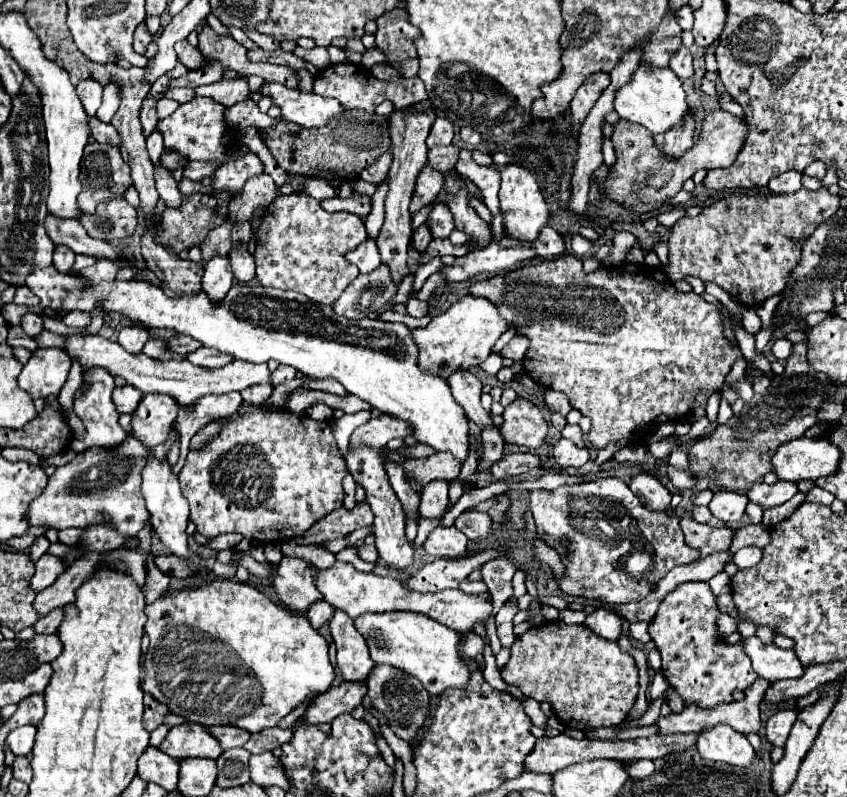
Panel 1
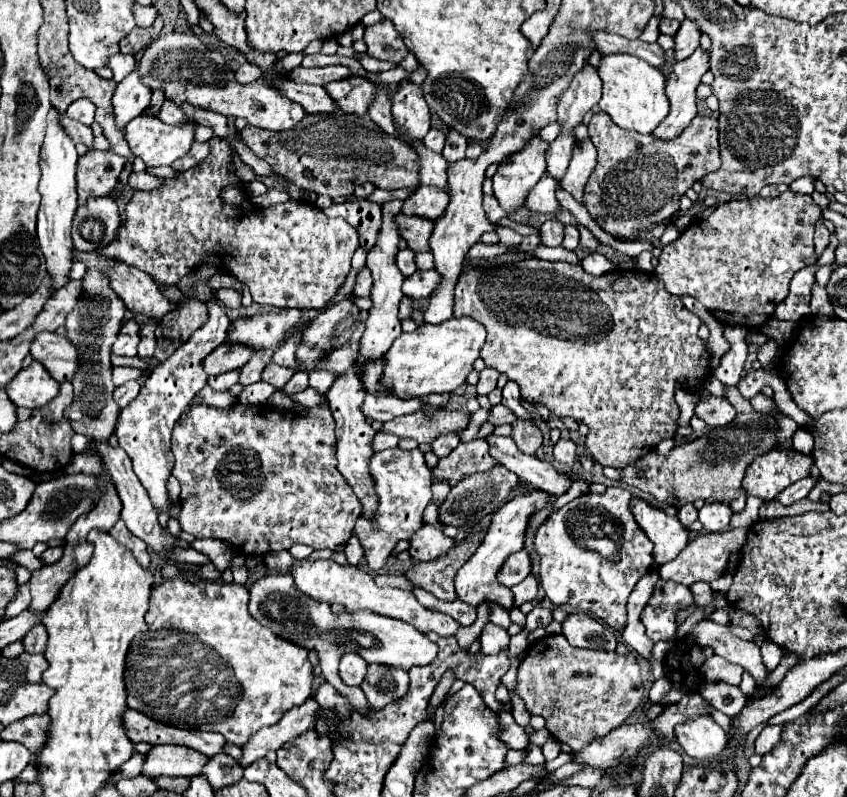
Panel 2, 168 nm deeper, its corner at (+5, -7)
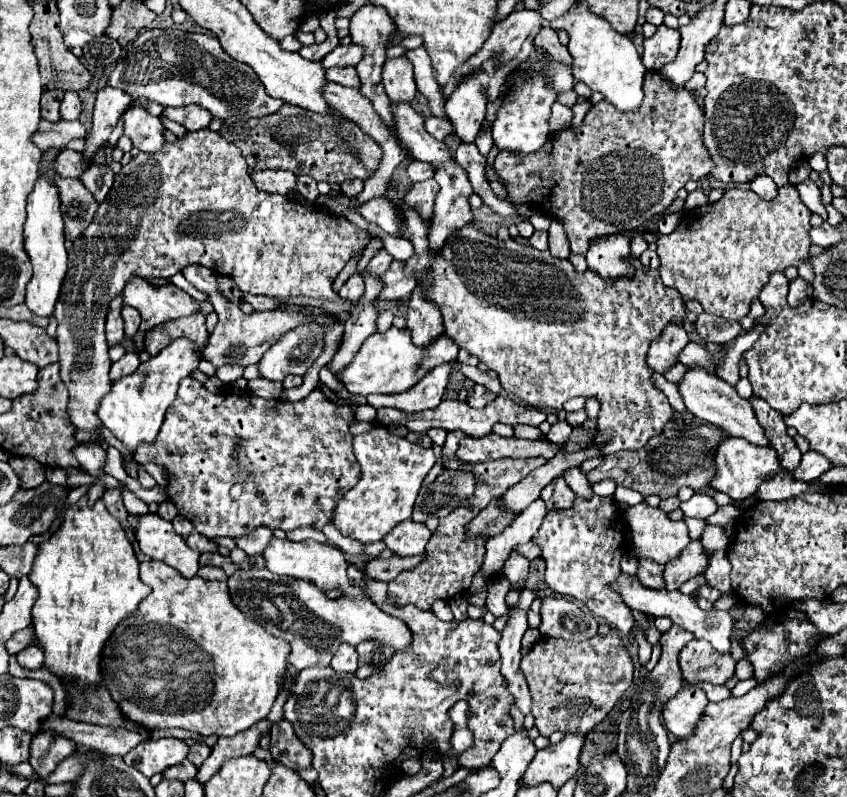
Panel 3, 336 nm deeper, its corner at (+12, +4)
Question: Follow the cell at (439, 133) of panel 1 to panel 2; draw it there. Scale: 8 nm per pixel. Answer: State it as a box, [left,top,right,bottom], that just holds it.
[423,129,445,153]

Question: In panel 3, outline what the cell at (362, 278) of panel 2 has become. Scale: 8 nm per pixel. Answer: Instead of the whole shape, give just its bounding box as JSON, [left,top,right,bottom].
[338,274,364,302]

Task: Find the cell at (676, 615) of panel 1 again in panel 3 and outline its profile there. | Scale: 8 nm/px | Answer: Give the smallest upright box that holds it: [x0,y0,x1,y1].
[636,560,664,588]

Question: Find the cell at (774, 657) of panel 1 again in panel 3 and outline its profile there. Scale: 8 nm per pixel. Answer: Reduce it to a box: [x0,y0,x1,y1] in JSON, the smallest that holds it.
[612,574,734,654]

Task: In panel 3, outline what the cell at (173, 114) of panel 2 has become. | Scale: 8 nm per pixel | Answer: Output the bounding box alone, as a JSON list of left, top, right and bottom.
[164,106,212,130]

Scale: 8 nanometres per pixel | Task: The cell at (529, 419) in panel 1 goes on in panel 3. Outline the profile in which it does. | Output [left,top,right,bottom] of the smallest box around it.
[514,426,544,440]

